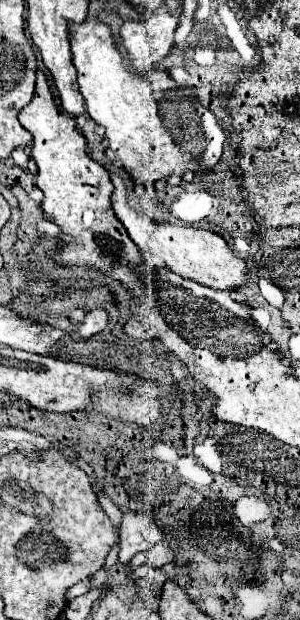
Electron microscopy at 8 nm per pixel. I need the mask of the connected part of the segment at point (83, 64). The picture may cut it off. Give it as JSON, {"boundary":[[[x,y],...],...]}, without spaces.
{"boundary":[[[88,17],[84,23],[68,23],[70,29],[70,47],[72,47],[72,59],[74,67],[78,71],[78,85],[80,93],[86,99],[88,115],[106,127],[104,137],[110,141],[108,145],[108,157],[118,159],[124,169],[130,173],[134,183],[144,183],[146,189],[152,193],[156,181],[176,173],[184,175],[188,171],[204,171],[210,173],[216,161],[222,155],[222,145],[226,141],[224,131],[220,129],[214,113],[204,111],[204,107],[196,101],[196,97],[188,95],[188,89],[180,87],[166,71],[154,69],[148,73],[136,73],[130,71],[126,65],[126,59],[122,51],[116,47],[116,41],[112,37],[110,25],[102,23],[98,17]]]}

